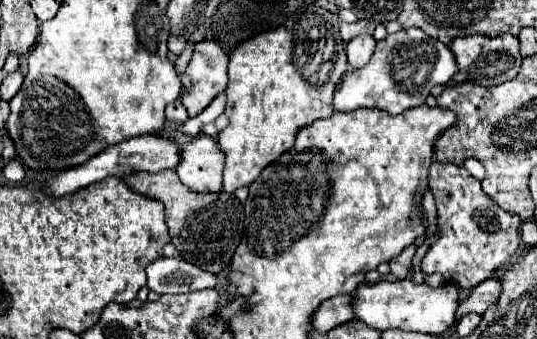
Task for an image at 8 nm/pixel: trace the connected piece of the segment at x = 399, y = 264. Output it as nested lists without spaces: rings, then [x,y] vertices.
[[[411,244],[411,246],[407,246],[397,258],[393,258],[393,260],[389,262],[391,274],[393,274],[395,278],[399,278],[399,280],[407,278],[409,270],[411,270],[411,260],[413,260],[415,252],[417,252],[417,244]]]

